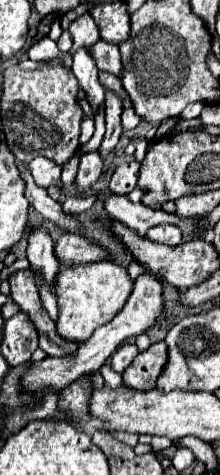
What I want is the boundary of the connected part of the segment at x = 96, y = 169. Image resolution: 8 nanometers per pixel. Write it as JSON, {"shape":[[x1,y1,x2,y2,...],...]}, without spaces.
{"shape":[[87,152,85,156,81,156,81,164,79,164,79,172,75,178,75,186,77,192,85,192,89,188,93,188,97,184,97,180,103,174,103,162,99,158,99,152]]}

